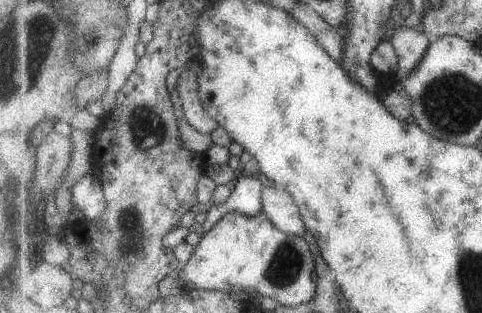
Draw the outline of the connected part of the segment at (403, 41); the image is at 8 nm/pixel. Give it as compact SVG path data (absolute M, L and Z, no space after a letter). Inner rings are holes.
M409 23L406 27L398 27L397 34L391 39L396 46L400 60L398 76L407 80L423 63L431 41L425 32L419 32Z

